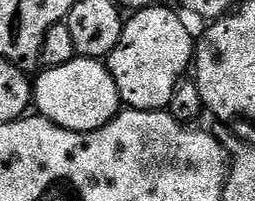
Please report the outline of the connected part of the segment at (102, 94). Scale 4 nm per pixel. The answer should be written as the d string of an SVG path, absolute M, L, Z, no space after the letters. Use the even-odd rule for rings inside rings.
M76 56L69 63L52 69L44 68L43 74L33 81L33 105L47 120L62 129L88 133L105 127L121 111L117 83L102 60Z

